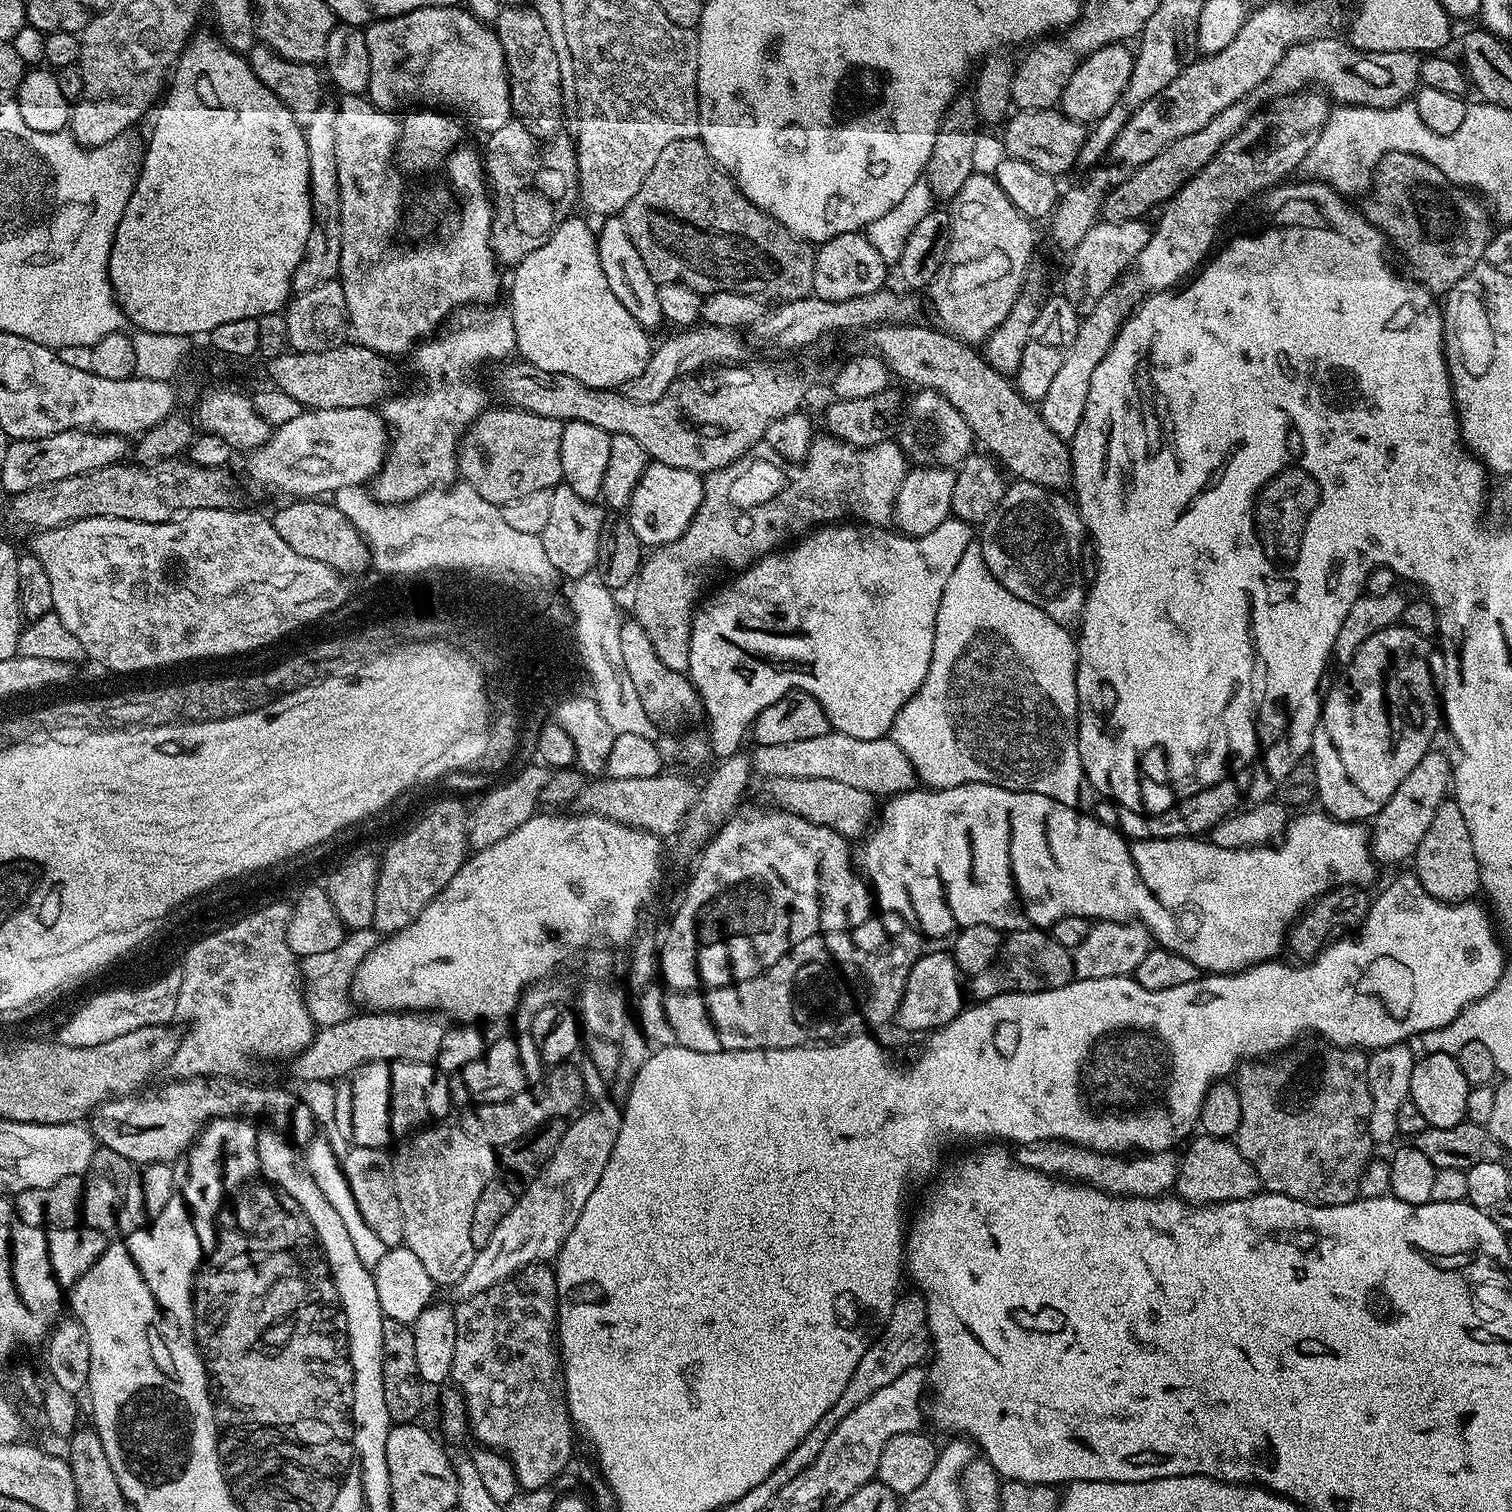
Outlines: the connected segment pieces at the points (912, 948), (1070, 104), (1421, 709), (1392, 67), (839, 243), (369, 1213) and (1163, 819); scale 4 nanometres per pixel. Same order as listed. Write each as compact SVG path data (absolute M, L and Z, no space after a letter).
M881 911L879 915L873 914L866 922L862 922L862 925L864 928L858 926L860 932L855 932L853 928L849 930L852 936L832 932L828 948L832 948L836 956L852 956L852 960L856 960L856 964L868 972L868 980L872 980L872 988L876 988L876 1000L880 1000L880 1012L884 1012L885 1018L891 1021L902 1002L908 971L925 951L926 940L899 912Z
M1127 43L1107 44L1083 57L1080 64L1070 74L1070 82L1066 82L1064 93L1058 108L1071 120L1095 122L1100 120L1123 101L1124 91L1132 77L1133 49Z
M1393 626L1370 634L1370 638L1366 638L1366 642L1362 642L1362 646L1358 646L1358 654L1354 654L1354 658L1343 671L1344 673L1333 682L1328 696L1323 697L1324 709L1318 718L1318 726L1314 730L1310 763L1318 774L1316 795L1319 807L1329 816L1333 816L1335 820L1368 822L1380 813L1382 806L1386 806L1386 802L1390 802L1390 794L1394 794L1394 790L1398 790L1398 786L1402 786L1402 778L1406 778L1406 774L1410 774L1410 770L1414 770L1414 766L1418 766L1418 762L1422 762L1424 755L1433 747L1432 739L1435 738L1436 731L1442 728L1441 677L1444 674L1444 658L1438 651L1437 645L1429 637L1414 634L1414 630L1403 626Z
M1325 34L1314 40L1307 40L1301 44L1296 44L1274 66L1270 78L1266 78L1264 84L1258 85L1252 94L1251 99L1272 100L1275 96L1292 96L1295 92L1300 92L1303 88L1308 88L1311 84L1317 84L1320 88L1325 88L1333 96L1335 103L1340 106L1359 104L1362 108L1393 108L1399 104L1411 101L1414 93L1421 87L1420 66L1421 57L1414 52L1359 52L1343 39L1335 40L1331 34Z
M863 231L847 232L830 238L825 244L815 249L813 293L819 300L830 302L846 302L854 298L862 298L866 294L874 294L885 287L884 279L890 276L889 265L874 246L870 246L867 235Z
M353 1144L345 1151L342 1163L346 1182L350 1182L350 1194L354 1194L354 1203L362 1213L362 1219L370 1225L370 1230L374 1230L385 1249L401 1247L404 1244L402 1206L398 1206L398 1190L394 1190L392 1156L384 1148Z
M1233 778L1219 780L1204 788L1200 792L1192 792L1191 795L1177 799L1170 810L1150 814L1149 812L1135 812L1129 808L1122 808L1111 799L1104 798L1100 805L1094 809L1096 819L1101 820L1106 826L1115 828L1128 837L1129 840L1187 840L1189 838L1200 838L1211 833L1212 827L1222 822L1227 816L1231 816L1241 807L1240 799L1246 796L1245 789Z

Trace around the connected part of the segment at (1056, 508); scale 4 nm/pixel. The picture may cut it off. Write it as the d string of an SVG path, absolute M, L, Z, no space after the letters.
M1016 480L991 505L992 513L984 520L984 529L978 532L978 547L990 574L1003 588L1010 590L1014 598L1022 598L1030 606L1038 606L1054 622L1072 626L1084 614L1086 599L1086 580L1080 573L1080 547L1086 544L1086 529L1071 503L1063 504L1055 500L1053 493L1034 482Z

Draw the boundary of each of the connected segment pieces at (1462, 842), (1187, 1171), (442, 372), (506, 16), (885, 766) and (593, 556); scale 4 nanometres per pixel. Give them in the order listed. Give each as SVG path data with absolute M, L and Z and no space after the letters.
M1449 798L1442 806L1438 806L1438 814L1434 814L1434 822L1430 822L1430 830L1426 830L1426 838L1418 846L1414 857L1414 875L1420 880L1420 885L1434 898L1444 904L1463 904L1471 901L1472 896L1481 891L1480 867L1478 858L1474 858L1474 842L1470 842L1470 829L1466 826L1466 818L1462 818L1462 810L1456 805L1455 799Z
M1200 1134L1188 1146L1188 1153L1182 1156L1176 1173L1174 1192L1179 1199L1196 1206L1225 1204L1228 1200L1245 1200L1261 1191L1260 1175L1242 1158L1231 1139L1219 1140L1216 1136Z
M482 306L469 311L472 313L457 328L441 331L415 349L414 357L416 356L416 364L420 367L420 376L424 379L425 388L420 388L409 396L396 394L383 401L382 415L390 429L390 447L384 467L374 477L375 499L384 503L405 504L431 488L451 485L457 479L460 438L464 435L465 428L485 407L482 397L464 396L464 380L460 377L460 371L463 368L472 368L475 364L488 364L491 360L507 361L511 357L508 355L516 352L516 335L511 311L507 307L495 308Z
M530 6L524 8L501 7L494 22L496 37L502 42L504 61L508 67L508 97L512 99L512 111L517 117L540 116L556 103L561 103L558 58L550 43L550 34Z
M829 730L824 735L805 741L779 746L757 745L754 750L752 764L750 760L751 771L766 777L766 780L778 777L796 777L803 780L807 777L830 778L832 781L845 783L846 786L865 790L877 798L891 798L909 792L918 782L915 768L906 758L905 752L889 737L858 739Z
M563 482L551 489L550 518L546 530L540 532L546 558L553 573L561 572L567 578L577 578L593 571L598 558L598 542L602 534L602 522L606 512L599 503L582 498Z

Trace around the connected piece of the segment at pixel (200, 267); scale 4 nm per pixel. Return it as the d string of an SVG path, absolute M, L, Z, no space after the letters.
M193 35L171 69L170 83L155 109L156 121L152 124L148 149L144 156L142 152L138 164L136 185L130 194L130 202L126 202L126 210L118 222L110 250L108 277L112 282L112 293L125 317L145 332L195 338L199 332L212 332L214 326L222 326L222 322L234 322L234 318L259 318L271 312L280 312L290 299L294 270L298 270L298 262L302 262L306 250L306 238L310 238L310 154L304 137L305 129L294 122L294 114L286 110L280 99L269 88L262 86L262 82L258 82L247 59L223 40L212 36Z

